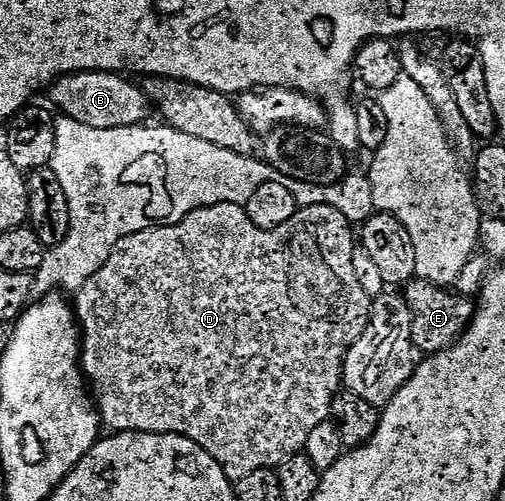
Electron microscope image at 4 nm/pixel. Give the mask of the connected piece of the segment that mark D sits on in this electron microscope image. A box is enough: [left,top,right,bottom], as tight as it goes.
[76,203,372,481]

